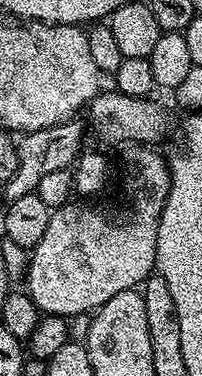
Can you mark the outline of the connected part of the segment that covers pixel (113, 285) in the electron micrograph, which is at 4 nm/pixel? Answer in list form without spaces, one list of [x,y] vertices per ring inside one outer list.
[[[128,144],[123,147],[124,162],[136,177],[136,187],[132,190],[132,203],[117,218],[104,218],[96,206],[57,206],[50,213],[50,224],[42,240],[33,246],[28,258],[28,286],[26,292],[34,304],[44,314],[56,314],[59,318],[72,318],[75,314],[92,314],[99,310],[110,296],[118,292],[135,290],[153,273],[156,268],[158,248],[158,224],[166,196],[170,192],[170,172],[168,162],[159,154],[159,149],[148,144]]]

